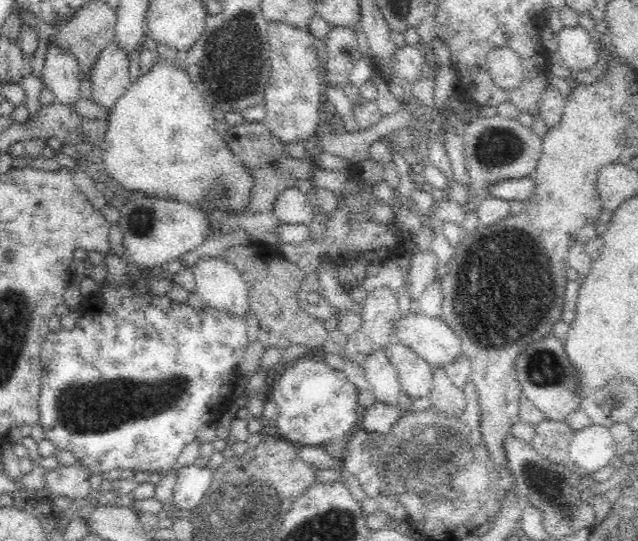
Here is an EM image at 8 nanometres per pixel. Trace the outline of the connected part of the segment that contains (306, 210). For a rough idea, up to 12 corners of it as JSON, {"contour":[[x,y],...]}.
{"contour":[[298,187],[271,209],[280,224],[309,226],[314,202]]}

